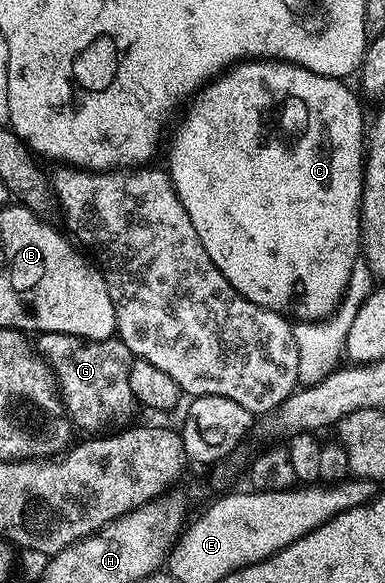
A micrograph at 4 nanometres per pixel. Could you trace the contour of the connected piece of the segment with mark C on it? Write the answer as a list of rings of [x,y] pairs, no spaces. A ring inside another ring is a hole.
[[[242,60],[229,67],[228,70],[217,75],[216,78],[205,83],[196,94],[192,95],[189,107],[185,110],[185,115],[181,118],[181,123],[177,126],[177,131],[173,134],[173,139],[169,142],[169,166],[167,165],[167,173],[169,179],[173,181],[175,192],[179,196],[179,200],[183,204],[183,208],[187,208],[187,216],[191,216],[191,224],[195,224],[195,232],[199,232],[199,240],[203,240],[203,248],[207,248],[207,256],[211,256],[211,260],[215,260],[215,268],[219,272],[223,272],[223,276],[227,276],[229,283],[239,291],[247,300],[251,300],[251,304],[261,306],[265,310],[274,310],[276,314],[284,314],[290,320],[300,320],[302,322],[315,322],[319,318],[326,318],[327,315],[334,310],[341,302],[341,297],[345,294],[347,284],[351,280],[351,268],[355,268],[355,260],[362,257],[362,226],[361,226],[361,200],[362,191],[365,188],[365,159],[367,157],[367,122],[365,126],[365,118],[361,115],[362,99],[346,84],[342,79],[332,78],[331,76],[319,76],[315,72],[311,72],[307,68],[297,66],[293,62],[279,62],[276,60]]]

